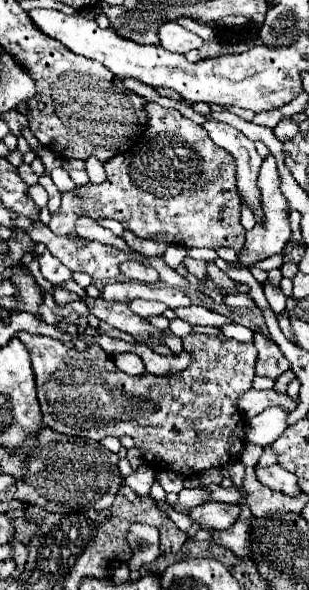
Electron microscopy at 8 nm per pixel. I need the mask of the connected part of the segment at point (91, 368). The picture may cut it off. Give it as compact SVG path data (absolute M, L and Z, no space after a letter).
M22 331L18 333L18 339L26 345L30 353L42 421L50 429L94 441L100 441L108 435L130 435L150 467L158 471L174 471L184 477L188 477L188 469L198 473L206 469L218 469L240 459L238 455L244 447L244 417L238 413L236 401L244 391L252 387L256 363L256 347L252 343L224 339L220 341L220 351L212 351L212 355L218 359L212 359L208 365L198 365L200 361L190 361L184 371L166 375L152 375L146 371L140 377L132 377L122 373L114 365L112 357L98 345L92 345L88 351L78 353L74 349L68 349L60 341L44 335L30 335Z

